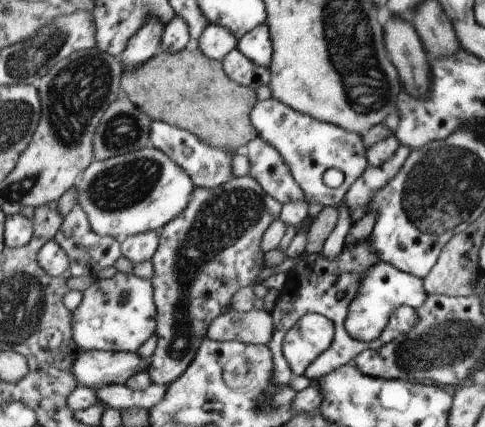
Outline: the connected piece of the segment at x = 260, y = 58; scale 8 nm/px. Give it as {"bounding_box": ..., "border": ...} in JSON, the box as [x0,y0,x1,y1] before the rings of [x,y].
{"bounding_box":[236,23,272,67],"border":[[[265,23],[244,33],[238,40],[236,49],[254,65],[267,67],[272,55],[271,39]]]}

